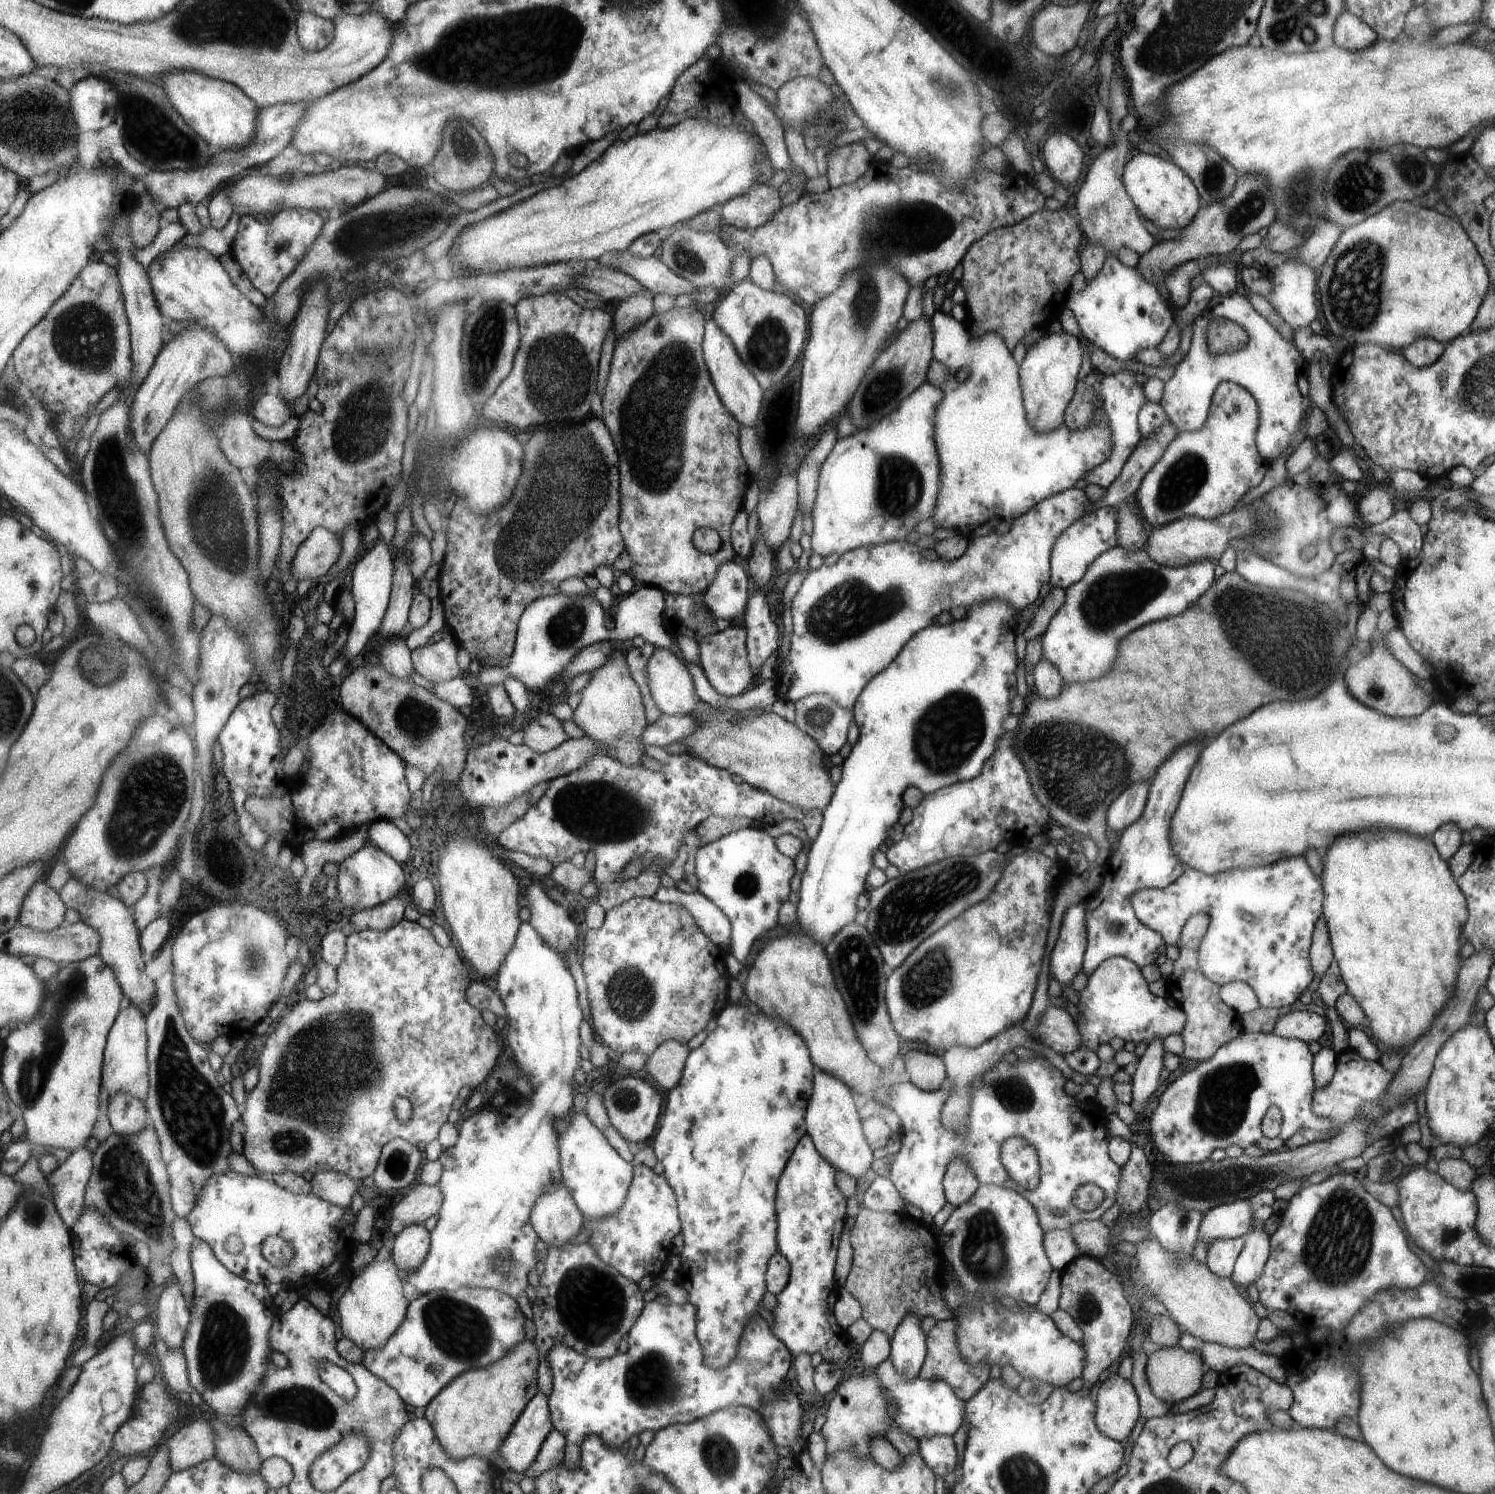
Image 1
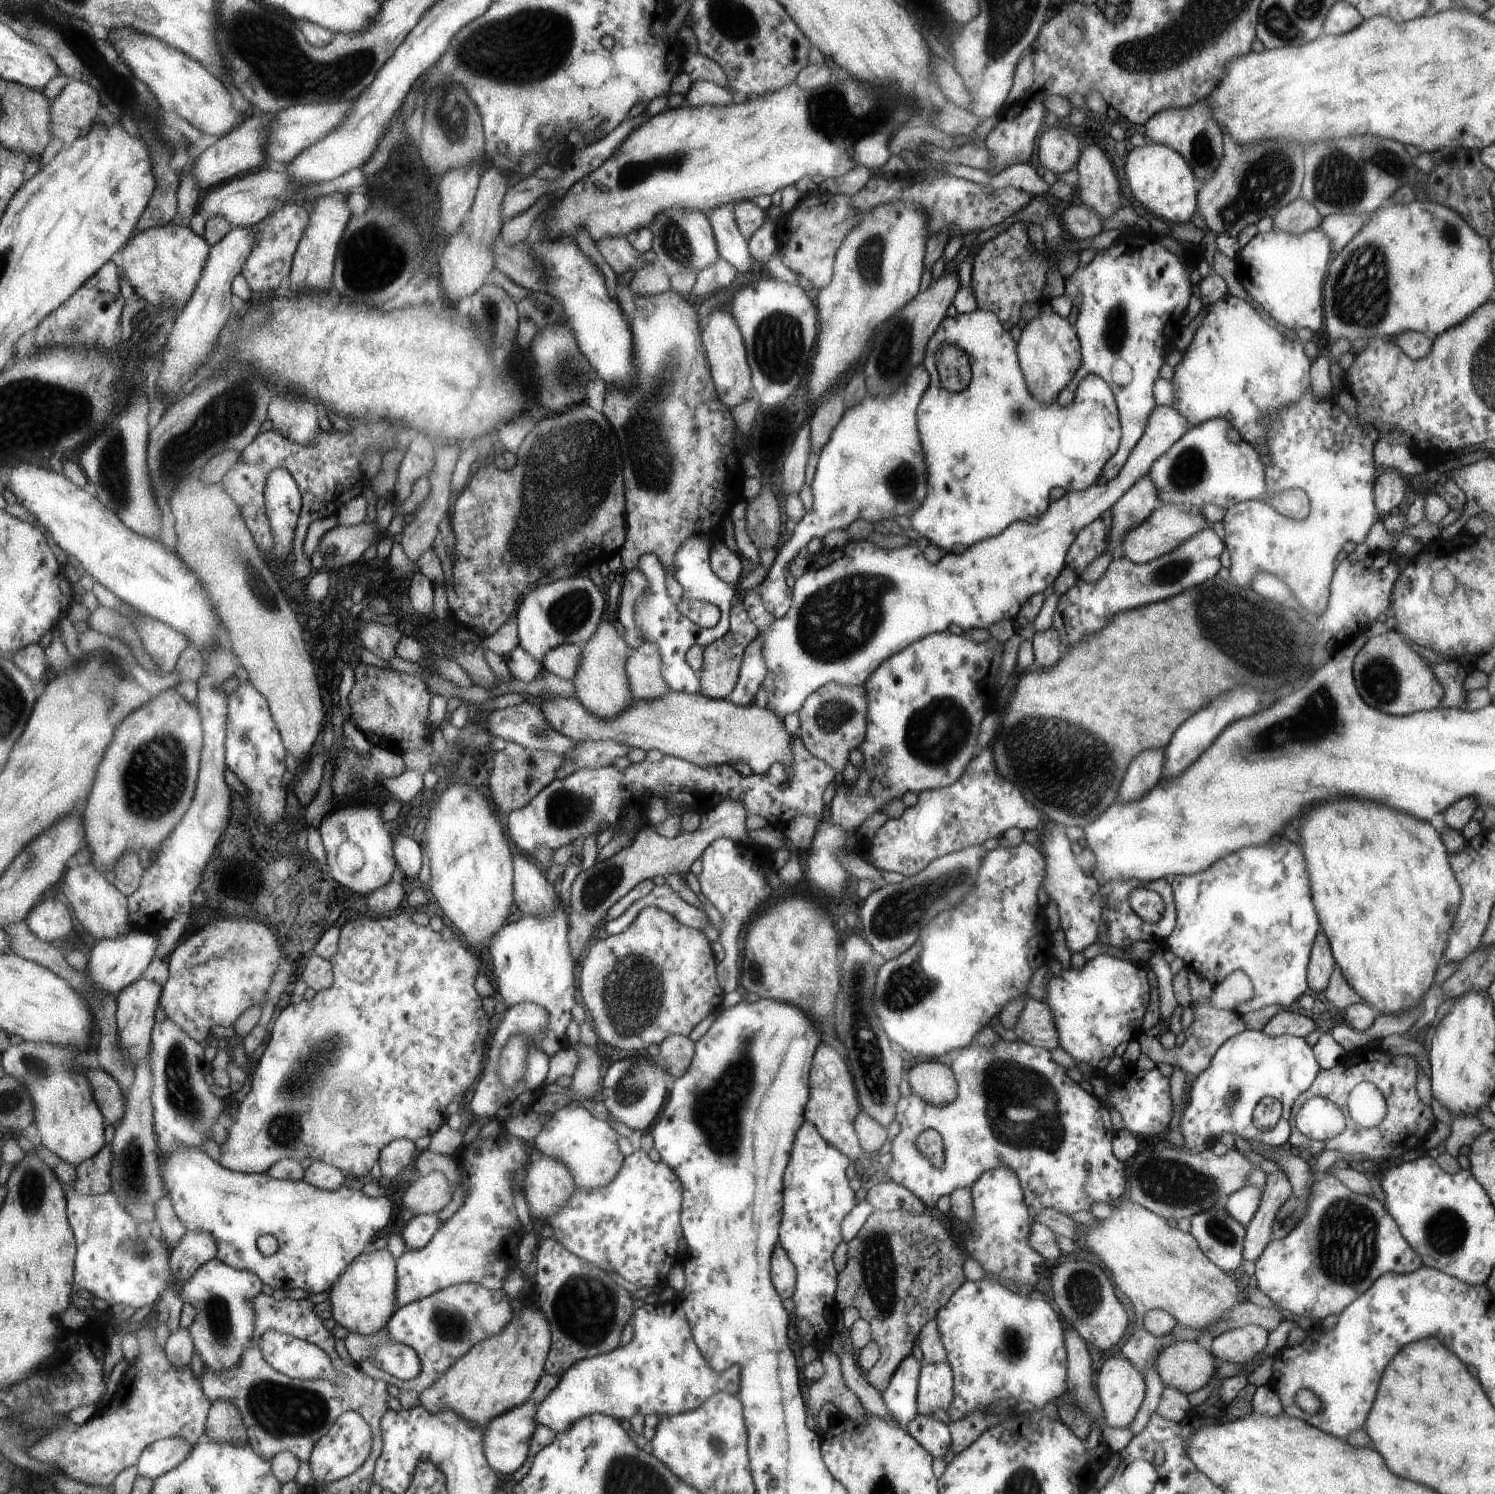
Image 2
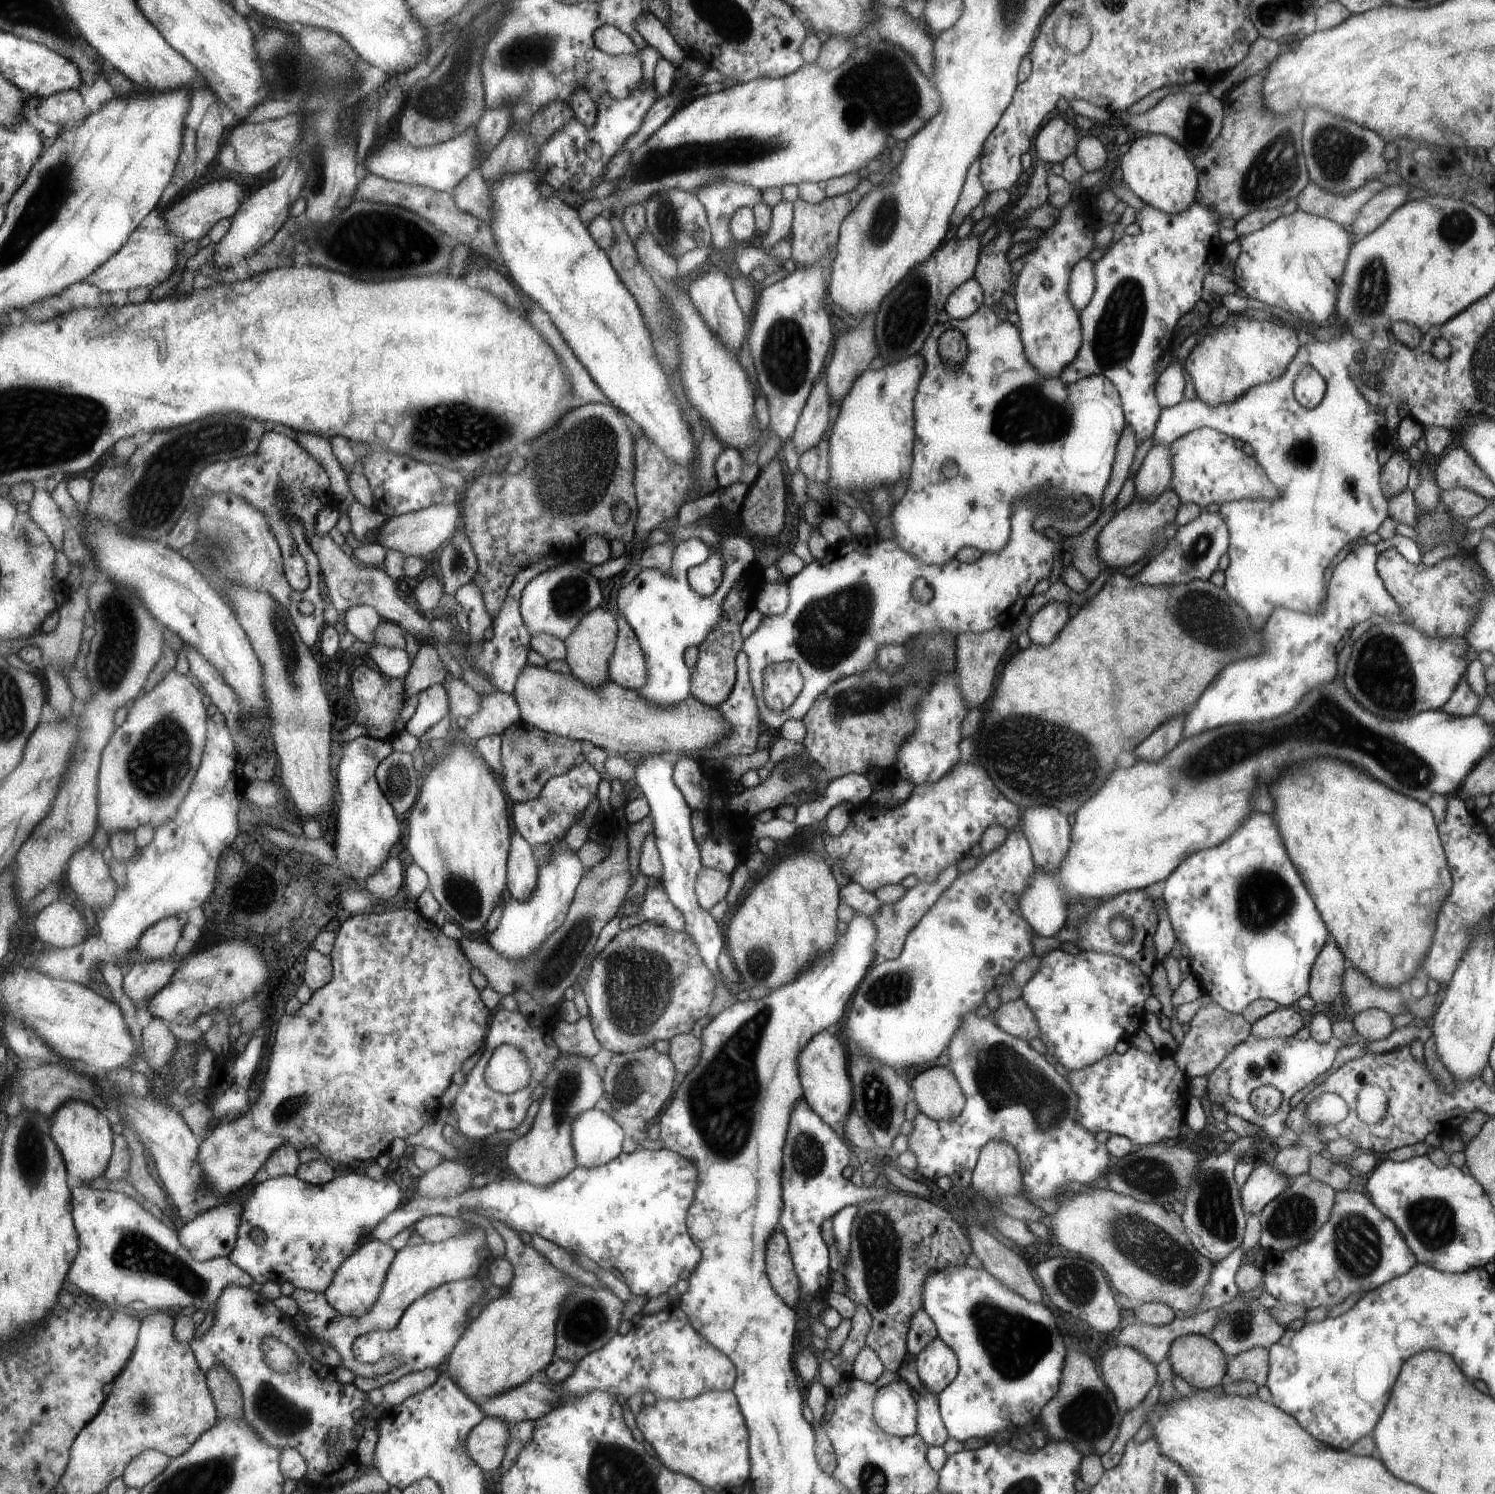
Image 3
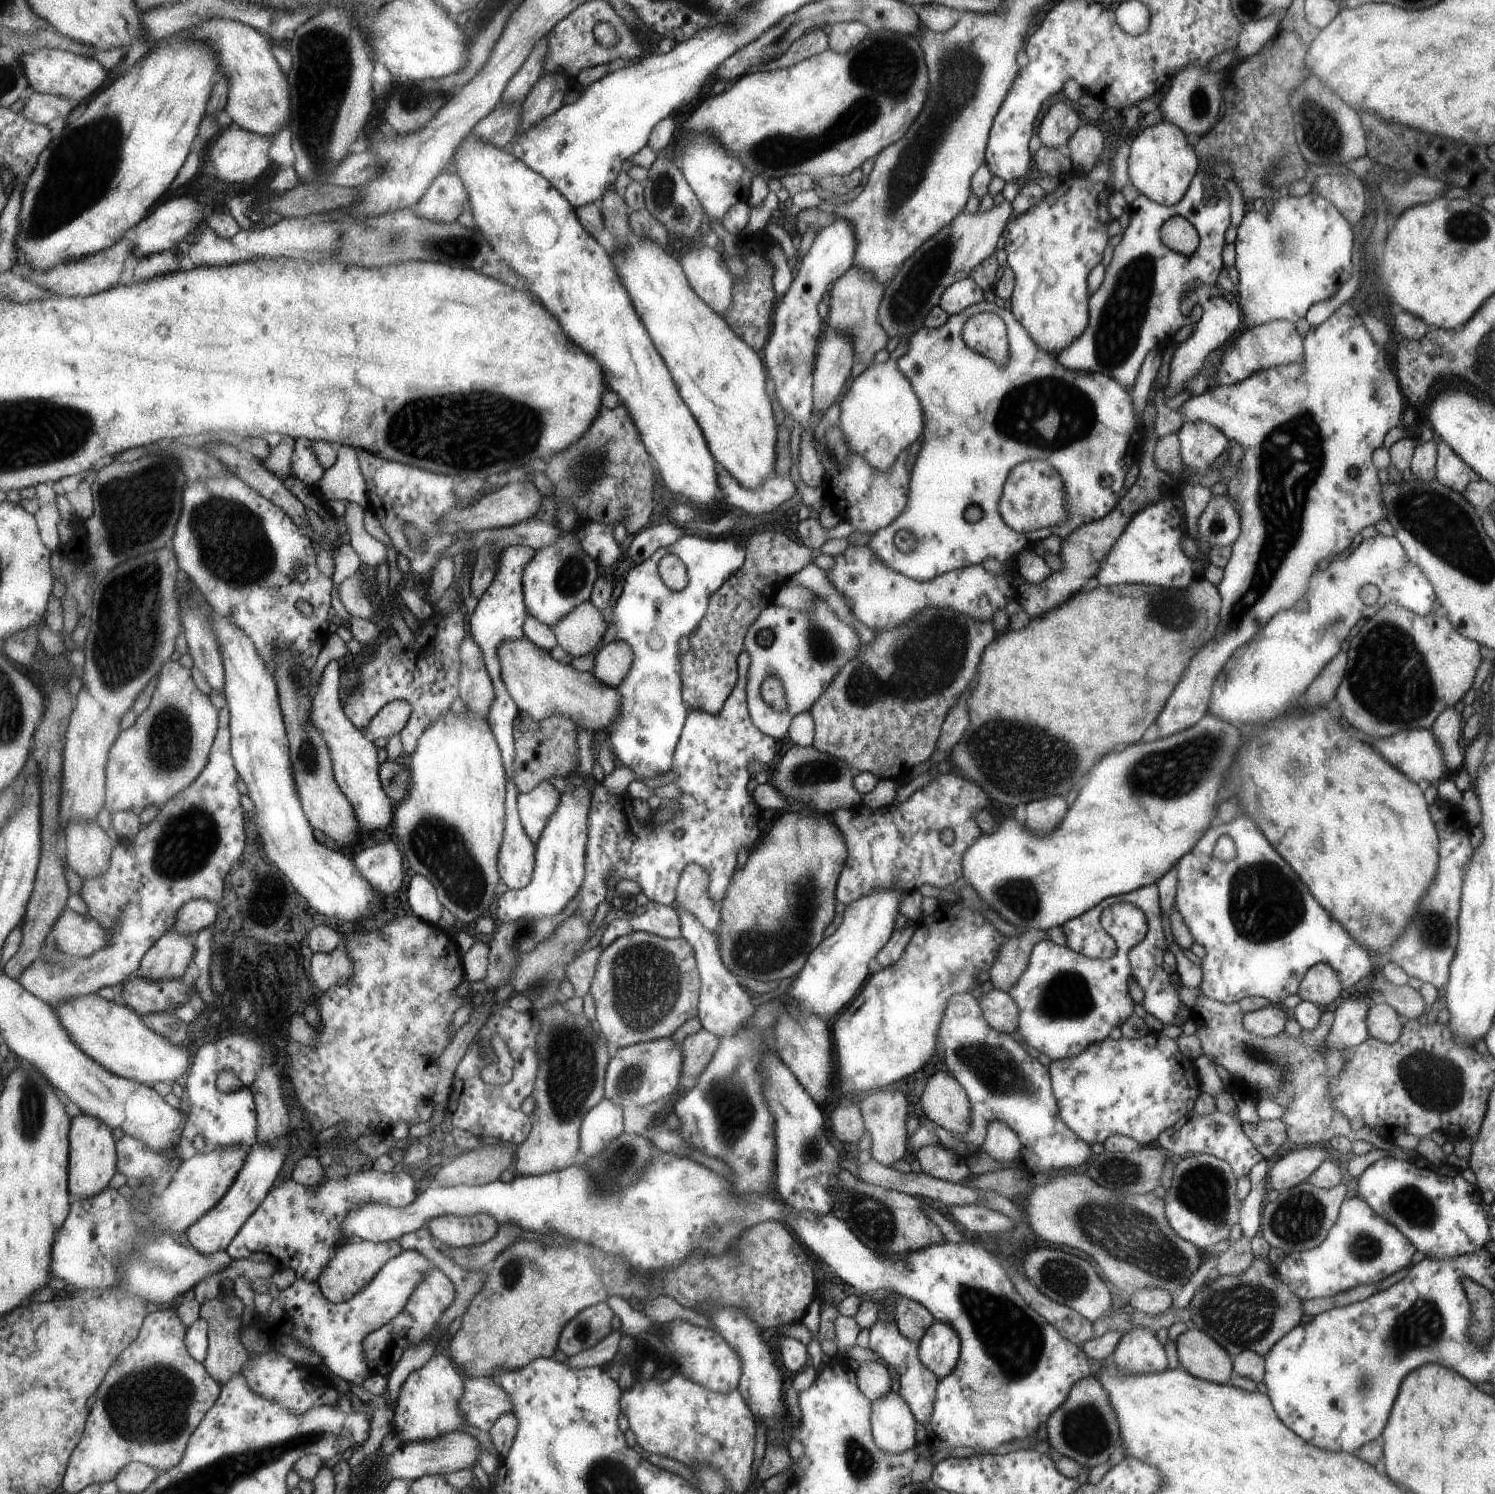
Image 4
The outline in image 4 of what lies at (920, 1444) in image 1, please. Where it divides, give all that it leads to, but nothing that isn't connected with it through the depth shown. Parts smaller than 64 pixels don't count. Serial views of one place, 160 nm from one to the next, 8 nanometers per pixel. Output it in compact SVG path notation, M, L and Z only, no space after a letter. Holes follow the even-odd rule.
M882 1319L869 1327L868 1348L878 1352L880 1358L884 1358L887 1365L892 1366L897 1371L900 1382L898 1393L903 1396L904 1401L908 1403L917 1422L925 1426L925 1423L928 1422L932 1414L932 1404L938 1378L936 1374L933 1374L932 1371L921 1364L918 1358L918 1342L906 1339L904 1335L900 1333L894 1322L895 1320L889 1321L888 1319Z

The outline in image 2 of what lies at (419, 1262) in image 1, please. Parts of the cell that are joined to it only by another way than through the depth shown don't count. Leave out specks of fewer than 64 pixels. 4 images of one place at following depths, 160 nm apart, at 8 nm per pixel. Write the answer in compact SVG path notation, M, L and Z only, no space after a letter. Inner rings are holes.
M436 1213L415 1215L399 1232L407 1249L423 1249L443 1224Z

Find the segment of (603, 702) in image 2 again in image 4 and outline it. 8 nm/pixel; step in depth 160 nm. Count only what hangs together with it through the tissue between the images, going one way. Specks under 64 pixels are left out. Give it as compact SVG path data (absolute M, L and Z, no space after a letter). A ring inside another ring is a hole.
M585 601L553 628L559 645L574 657L591 654L599 648L607 626L604 612L595 603Z

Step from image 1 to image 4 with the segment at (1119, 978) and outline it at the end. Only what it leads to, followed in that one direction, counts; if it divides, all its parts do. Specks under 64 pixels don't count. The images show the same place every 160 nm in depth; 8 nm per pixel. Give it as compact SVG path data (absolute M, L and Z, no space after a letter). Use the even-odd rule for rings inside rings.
M1113 903L1101 913L1100 921L1102 925L1106 925L1105 932L1115 942L1113 958L1090 959L1067 946L1057 946L1057 943L1049 939L1043 940L1032 946L1025 970L1008 990L1020 1010L1017 1032L1022 1036L1023 1044L1035 1048L1037 1052L1043 1052L1051 1061L1076 1057L1089 1046L1089 1042L1094 1044L1103 1041L1115 1026L1119 1028L1133 1012L1133 1000L1127 992L1132 969L1128 962L1128 952L1139 941L1144 940L1148 932L1147 916L1131 903Z

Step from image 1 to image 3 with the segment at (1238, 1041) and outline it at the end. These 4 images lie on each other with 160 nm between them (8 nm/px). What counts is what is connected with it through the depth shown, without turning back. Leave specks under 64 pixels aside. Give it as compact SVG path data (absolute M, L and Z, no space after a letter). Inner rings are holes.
M1355 1032L1355 1038L1351 1038L1349 1042L1342 1042L1331 1037L1324 1043L1315 1042L1311 1037L1305 1040L1295 1037L1262 1039L1255 1038L1250 1034L1244 1041L1233 1046L1220 1064L1217 1064L1215 1069L1206 1074L1205 1095L1209 1098L1210 1104L1220 1107L1226 1116L1238 1116L1259 1127L1267 1137L1277 1138L1287 1128L1285 1119L1290 1111L1289 1100L1291 1100L1291 1096L1315 1078L1330 1071L1337 1048L1353 1044L1359 1039L1361 1036L1357 1032ZM1263 1085L1272 1086L1282 1094L1277 1110L1268 1117L1257 1114L1251 1105L1251 1094Z

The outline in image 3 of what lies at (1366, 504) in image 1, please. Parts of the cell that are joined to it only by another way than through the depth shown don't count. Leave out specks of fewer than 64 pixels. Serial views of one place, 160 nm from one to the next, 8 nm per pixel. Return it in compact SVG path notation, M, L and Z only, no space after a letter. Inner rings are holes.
M1395 448L1393 454L1381 466L1380 489L1385 498L1391 498L1399 494L1407 486L1407 472L1413 463L1407 452Z

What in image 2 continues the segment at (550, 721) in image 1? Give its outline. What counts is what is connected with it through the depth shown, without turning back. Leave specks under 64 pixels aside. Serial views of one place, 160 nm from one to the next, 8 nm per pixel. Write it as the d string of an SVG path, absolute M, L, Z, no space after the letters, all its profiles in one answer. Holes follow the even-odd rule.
M527 701L514 707L505 707L491 711L489 716L487 716L485 730L489 732L491 737L499 736L509 741L515 741L532 751L551 751L552 753L566 755L577 744L572 738L561 734L561 732L552 727L541 706L529 704Z

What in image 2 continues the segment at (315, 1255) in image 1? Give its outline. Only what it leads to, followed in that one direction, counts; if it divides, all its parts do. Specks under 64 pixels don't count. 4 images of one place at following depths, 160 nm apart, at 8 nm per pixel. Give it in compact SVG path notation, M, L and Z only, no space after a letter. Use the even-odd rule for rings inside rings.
M199 1149L178 1151L171 1157L164 1156L163 1172L169 1198L173 1201L179 1218L183 1221L183 1224L185 1224L188 1230L212 1234L218 1244L217 1258L220 1258L225 1264L235 1267L236 1269L246 1270L260 1276L265 1284L269 1284L274 1289L293 1290L293 1288L301 1288L309 1292L309 1294L317 1294L325 1292L325 1290L329 1288L329 1292L331 1292L336 1280L343 1274L344 1270L351 1265L361 1253L365 1252L367 1245L378 1238L379 1234L385 1230L385 1226L391 1222L391 1200L385 1198L384 1195L380 1195L377 1198L369 1198L369 1196L365 1196L360 1190L355 1191L351 1188L347 1188L347 1186L342 1186L337 1190L330 1191L317 1188L304 1180L293 1182L273 1178L267 1173L240 1173L223 1166L219 1161L213 1160L211 1156L207 1156L206 1153ZM266 1234L272 1234L280 1240L280 1244L283 1246L282 1254L266 1257L261 1252L258 1246L258 1239L261 1235Z

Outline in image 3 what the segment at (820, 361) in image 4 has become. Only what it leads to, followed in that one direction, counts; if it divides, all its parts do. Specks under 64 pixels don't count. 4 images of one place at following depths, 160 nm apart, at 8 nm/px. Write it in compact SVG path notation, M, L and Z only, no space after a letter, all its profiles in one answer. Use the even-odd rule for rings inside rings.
M822 376L809 393L808 401L801 409L800 417L792 432L791 438L799 456L819 442L821 434L825 432L825 426L827 426L830 405L825 377Z

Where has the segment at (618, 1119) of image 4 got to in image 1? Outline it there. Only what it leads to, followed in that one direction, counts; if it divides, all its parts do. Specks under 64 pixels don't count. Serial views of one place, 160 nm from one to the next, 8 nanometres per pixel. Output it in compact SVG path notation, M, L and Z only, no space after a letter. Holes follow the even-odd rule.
M586 1110L573 1112L570 1121L564 1130L557 1132L564 1182L584 1216L601 1220L623 1208L629 1186L633 1181L634 1167L617 1152L607 1136L593 1124Z

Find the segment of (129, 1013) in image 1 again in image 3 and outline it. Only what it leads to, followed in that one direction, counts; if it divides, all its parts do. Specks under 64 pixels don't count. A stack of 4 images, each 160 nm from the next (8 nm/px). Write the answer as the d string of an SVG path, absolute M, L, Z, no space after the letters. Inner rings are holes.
M175 956L164 961L145 961L124 973L122 990L137 1010L145 1009L149 999L167 986L178 968Z

